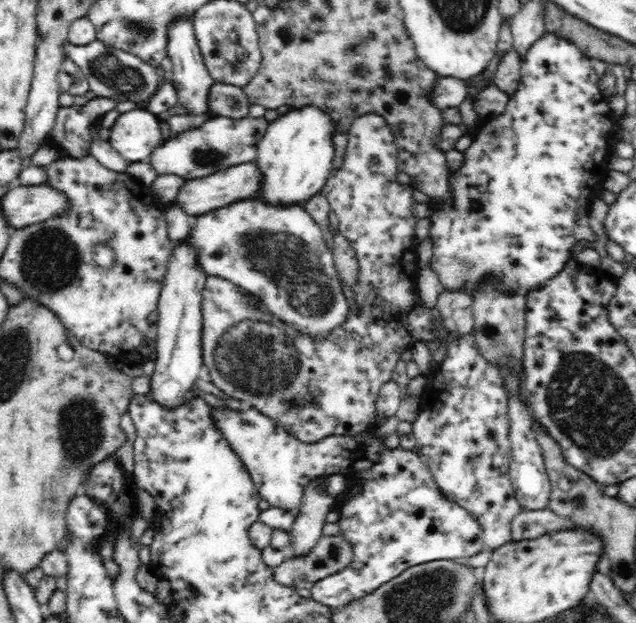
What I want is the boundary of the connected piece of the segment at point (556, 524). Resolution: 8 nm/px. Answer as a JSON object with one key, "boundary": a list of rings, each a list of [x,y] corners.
{"boundary":[[[548,507],[546,510],[523,510],[512,520],[510,541],[534,540],[554,531],[576,529],[569,518],[556,515]]]}

